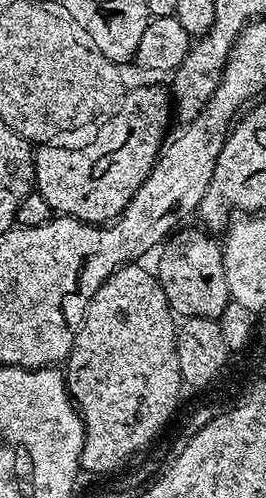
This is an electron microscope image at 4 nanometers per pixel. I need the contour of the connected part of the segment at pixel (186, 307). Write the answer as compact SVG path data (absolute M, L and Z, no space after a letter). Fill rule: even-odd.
M188 228L177 229L163 243L159 251L160 263L154 266L154 273L160 279L160 287L166 292L166 300L170 304L173 315L181 319L215 318L218 320L228 307L231 296L221 258L221 243L217 239L215 242L212 239L215 237L203 229L200 229L201 231L184 229Z

